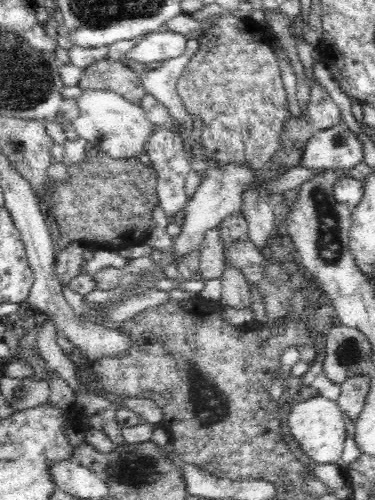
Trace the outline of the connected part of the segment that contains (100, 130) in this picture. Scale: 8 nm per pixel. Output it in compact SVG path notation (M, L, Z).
M86 89L78 98L80 116L74 120L76 132L92 142L92 146L102 146L103 152L112 159L140 157L146 153L146 144L153 134L155 125L145 116L142 108L131 104L116 92Z

